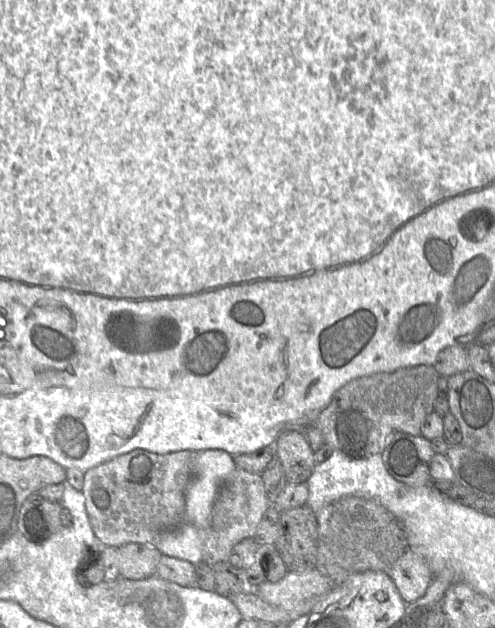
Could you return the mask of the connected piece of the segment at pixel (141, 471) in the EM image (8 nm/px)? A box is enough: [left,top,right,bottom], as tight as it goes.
[81,449,197,547]

